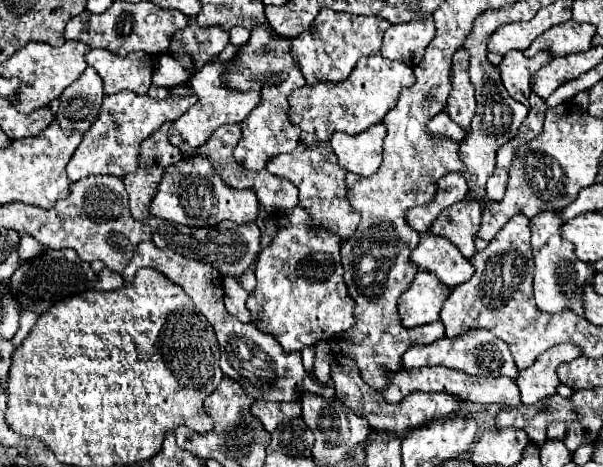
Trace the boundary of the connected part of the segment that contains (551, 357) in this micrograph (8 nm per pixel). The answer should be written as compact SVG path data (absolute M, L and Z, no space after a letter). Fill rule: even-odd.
M562 343L548 349L544 355L540 355L540 359L528 369L522 369L516 379L522 393L522 403L534 405L536 401L554 395L556 387L560 385L560 379L556 377L558 365L572 361L580 355L582 355L580 347L572 343Z

